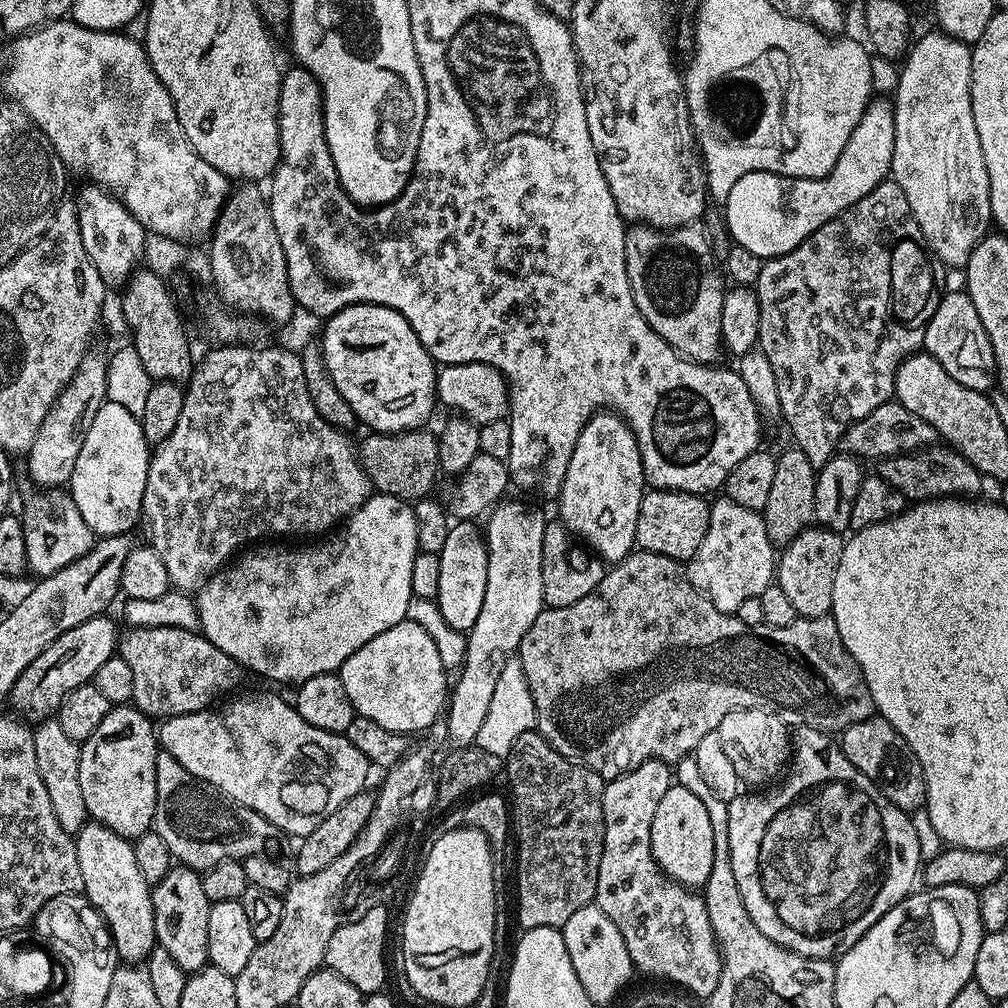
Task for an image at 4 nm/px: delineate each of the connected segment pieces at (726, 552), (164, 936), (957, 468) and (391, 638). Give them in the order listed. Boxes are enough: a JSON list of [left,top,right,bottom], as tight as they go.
[[686,498,778,614],[151,863,213,974],[878,446,986,502],[338,618,449,734]]

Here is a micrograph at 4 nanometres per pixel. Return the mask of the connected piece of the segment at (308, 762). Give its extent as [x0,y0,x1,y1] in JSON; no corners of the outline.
[158,691,370,838]

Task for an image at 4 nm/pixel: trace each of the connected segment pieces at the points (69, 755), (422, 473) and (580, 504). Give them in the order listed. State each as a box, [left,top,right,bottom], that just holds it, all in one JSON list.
[[32,718,90,837],[358,430,441,502],[558,410,646,562]]

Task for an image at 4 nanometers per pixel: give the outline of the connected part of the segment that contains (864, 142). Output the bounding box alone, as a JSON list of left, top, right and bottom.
[722,98,894,261]

